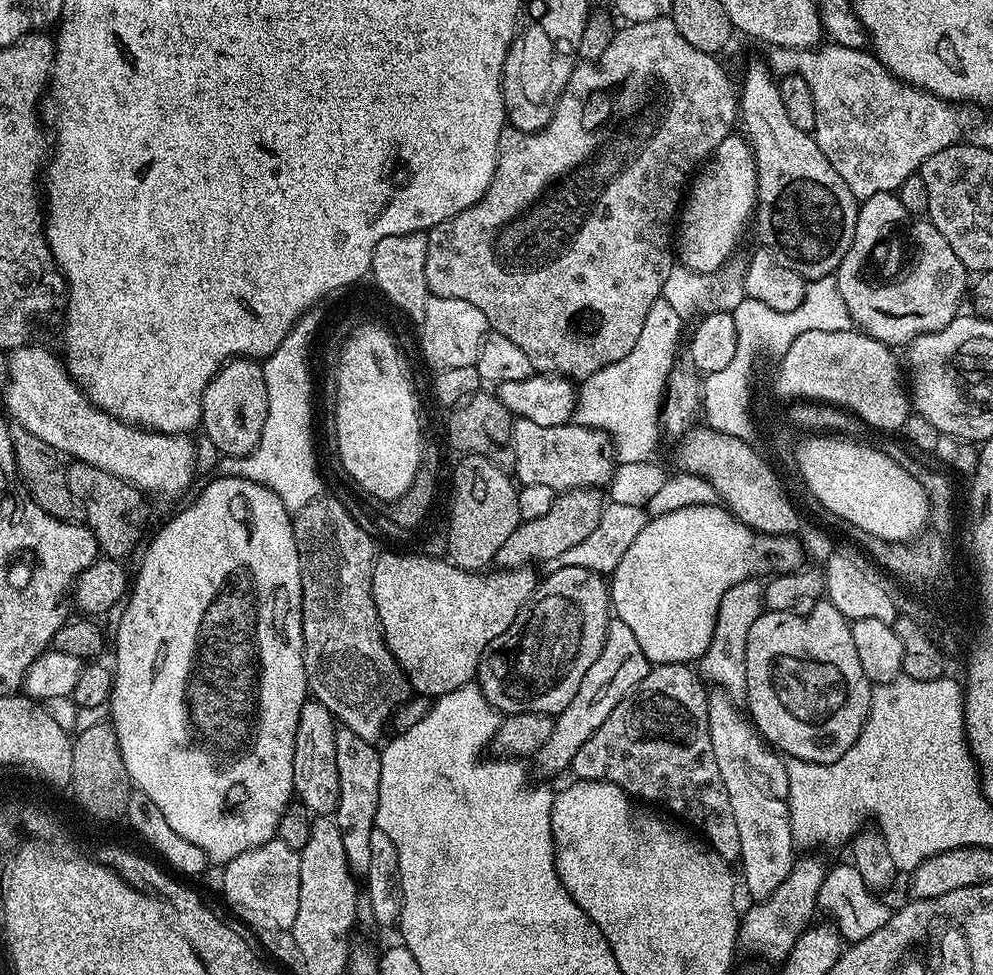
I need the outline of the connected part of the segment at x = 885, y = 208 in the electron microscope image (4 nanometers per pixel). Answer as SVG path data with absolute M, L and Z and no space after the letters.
M874 194L859 205L859 210L852 245L834 273L838 290L842 290L842 298L846 302L846 310L850 310L852 315L853 325L889 346L907 346L917 336L942 330L942 326L950 323L961 311L960 299L966 296L970 284L969 270L950 250L950 243L931 221L906 210L896 194Z

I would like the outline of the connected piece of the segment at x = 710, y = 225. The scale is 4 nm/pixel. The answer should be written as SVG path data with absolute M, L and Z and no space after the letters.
M743 135L727 136L695 173L687 189L674 232L674 252L679 263L703 274L719 271L737 251L736 242L744 226L753 219L757 203L752 147Z

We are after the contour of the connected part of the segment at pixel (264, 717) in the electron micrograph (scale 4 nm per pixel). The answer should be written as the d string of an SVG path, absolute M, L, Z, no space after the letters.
M217 475L217 480L212 480L200 493L196 496L196 501L189 508L181 510L177 516L172 516L160 529L156 532L156 537L148 544L148 549L144 552L144 561L140 564L140 573L135 573L134 579L130 584L130 591L126 597L126 603L123 605L124 613L120 616L120 621L116 624L116 664L114 663L114 675L112 678L112 695L110 697L110 709L112 708L112 717L110 723L116 737L118 738L118 746L122 750L122 762L128 771L129 781L142 794L146 794L146 798L150 798L150 802L154 802L154 806L158 806L158 810L162 810L162 814L166 818L166 822L170 822L170 830L174 830L178 834L182 834L182 838L186 838L186 842L194 842L194 846L198 846L208 855L209 861L218 862L217 865L223 866L229 860L234 859L238 854L242 854L251 848L262 846L266 841L273 839L278 826L278 818L282 818L282 814L286 810L286 806L293 803L294 793L294 738L298 730L298 714L302 710L304 701L309 699L308 675L306 674L306 666L304 665L304 623L302 622L302 574L300 573L300 563L298 562L298 546L294 538L294 530L292 529L293 517L290 515L289 505L282 502L282 498L278 498L278 494L274 494L274 490L270 490L266 486L262 486L258 482L250 482L241 476Z

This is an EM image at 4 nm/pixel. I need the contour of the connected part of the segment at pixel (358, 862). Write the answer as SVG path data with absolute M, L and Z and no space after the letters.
M340 726L334 734L334 758L338 761L338 806L334 819L338 830L342 830L342 846L352 875L364 878L370 870L370 834L376 828L378 782L382 778L380 753L375 743Z

